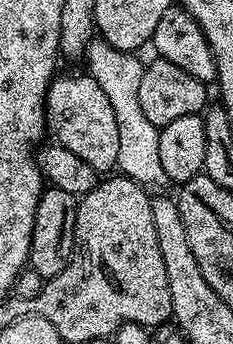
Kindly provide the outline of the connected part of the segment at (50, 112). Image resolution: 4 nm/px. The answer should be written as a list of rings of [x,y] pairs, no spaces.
[[[58,75],[49,85],[49,92],[45,96],[45,119],[52,139],[87,162],[96,173],[105,174],[117,168],[119,122],[115,122],[111,101],[107,99],[107,94],[103,94],[102,87],[93,76]]]

